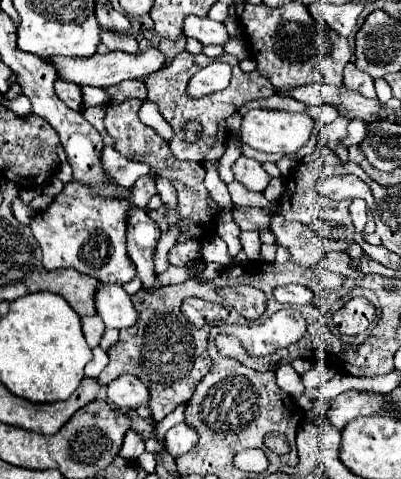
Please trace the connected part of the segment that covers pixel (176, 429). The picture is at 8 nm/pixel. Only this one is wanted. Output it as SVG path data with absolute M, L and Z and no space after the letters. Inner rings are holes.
M181 422L181 424L173 426L171 430L167 430L163 440L165 440L167 452L169 452L173 458L179 458L179 456L187 454L189 450L193 450L193 446L197 444L199 436L197 436L197 432L195 432L191 426L187 426L185 422Z

